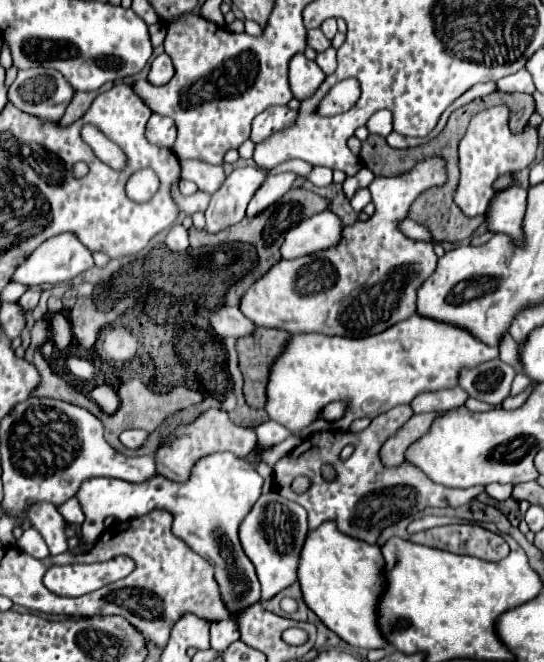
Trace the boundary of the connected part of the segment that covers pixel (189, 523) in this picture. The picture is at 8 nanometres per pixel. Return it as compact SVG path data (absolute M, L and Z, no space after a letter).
M215 452L215 454L207 454L203 458L199 458L193 468L191 474L185 482L171 482L165 476L151 476L145 482L125 482L125 480L117 480L117 478L91 478L85 480L77 492L77 498L83 506L85 512L85 521L83 522L83 540L87 542L86 546L78 545L73 548L73 554L83 554L89 549L91 544L95 544L99 539L99 534L104 530L104 520L107 516L115 516L117 520L131 520L143 514L149 514L155 508L163 508L167 512L173 514L173 534L177 538L181 538L193 552L197 552L199 556L203 556L205 560L209 560L209 564L213 564L215 568L215 582L219 586L221 592L221 600L225 604L225 608L229 612L243 612L245 608L253 606L259 602L259 584L257 584L257 574L253 572L253 564L251 560L245 556L237 530L241 520L249 514L249 508L257 502L257 498L261 496L261 486L263 486L263 478L259 476L257 468L247 460L247 458L239 458L233 452Z

